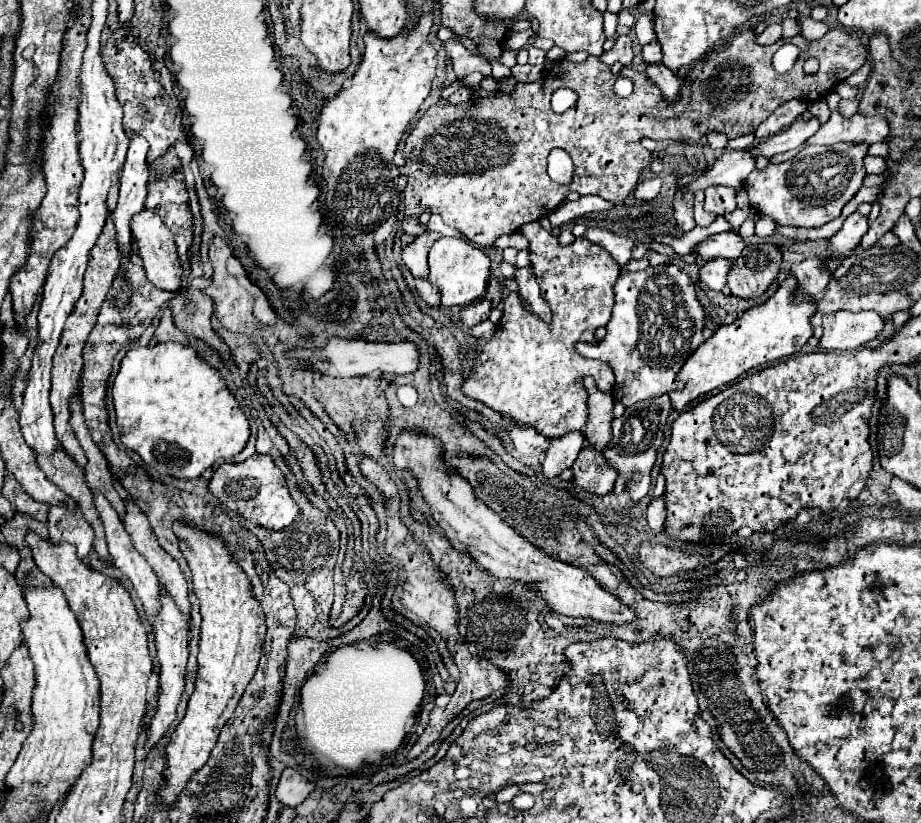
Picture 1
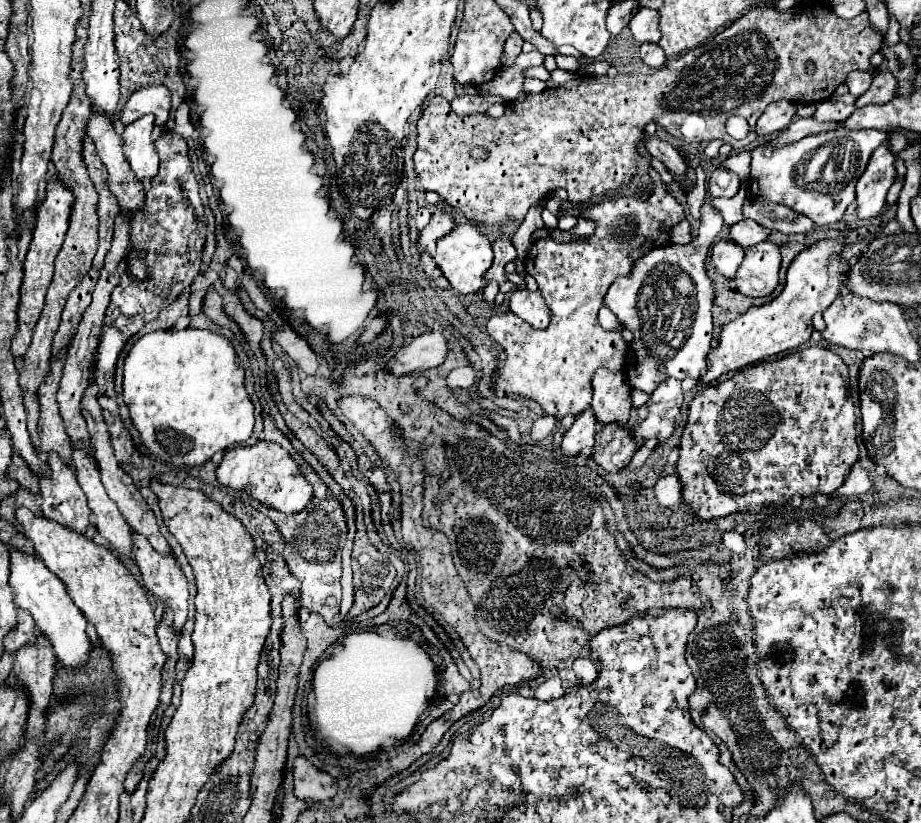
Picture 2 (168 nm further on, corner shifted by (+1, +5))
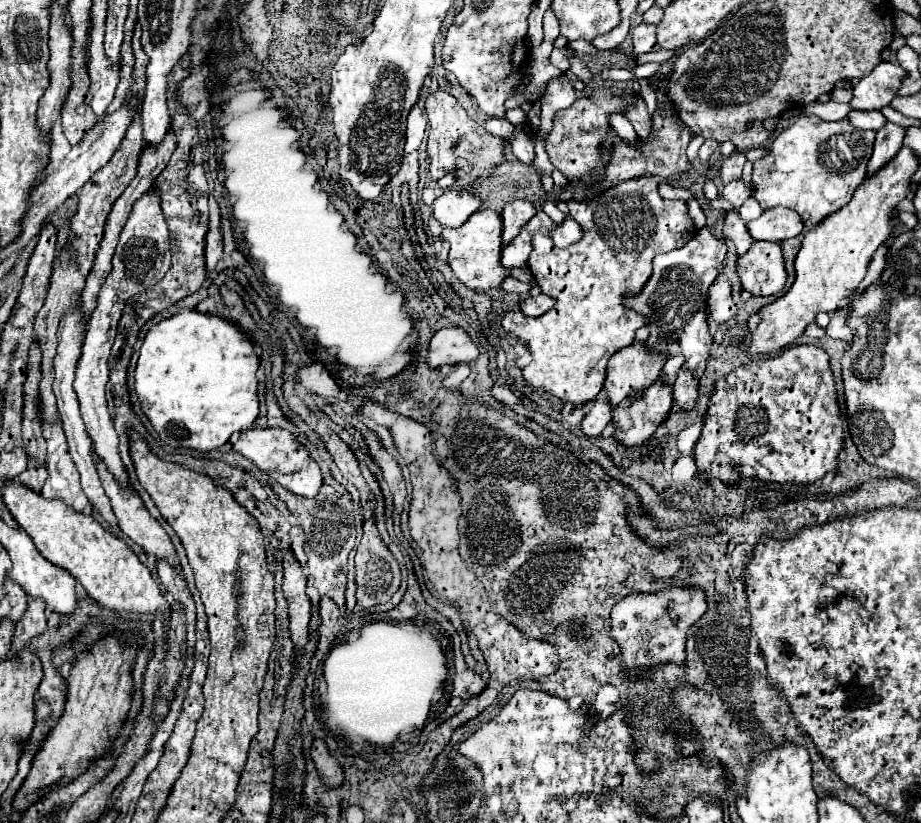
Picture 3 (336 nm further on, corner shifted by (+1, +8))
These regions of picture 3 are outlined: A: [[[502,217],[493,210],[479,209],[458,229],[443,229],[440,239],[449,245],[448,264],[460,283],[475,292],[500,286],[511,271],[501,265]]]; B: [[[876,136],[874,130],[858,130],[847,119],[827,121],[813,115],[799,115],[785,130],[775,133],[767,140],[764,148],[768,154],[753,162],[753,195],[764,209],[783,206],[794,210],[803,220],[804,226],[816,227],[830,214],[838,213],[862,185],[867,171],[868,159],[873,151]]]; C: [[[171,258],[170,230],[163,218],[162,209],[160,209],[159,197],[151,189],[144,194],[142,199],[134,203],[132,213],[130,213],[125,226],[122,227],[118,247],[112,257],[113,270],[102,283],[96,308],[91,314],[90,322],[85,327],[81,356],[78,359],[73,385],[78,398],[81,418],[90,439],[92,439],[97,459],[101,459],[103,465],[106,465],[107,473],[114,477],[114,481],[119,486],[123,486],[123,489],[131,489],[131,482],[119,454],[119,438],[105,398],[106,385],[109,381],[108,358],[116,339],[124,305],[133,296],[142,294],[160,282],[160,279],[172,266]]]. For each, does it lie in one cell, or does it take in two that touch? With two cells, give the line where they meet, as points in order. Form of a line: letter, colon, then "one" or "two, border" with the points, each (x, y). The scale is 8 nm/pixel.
A: one
B: one
C: one

